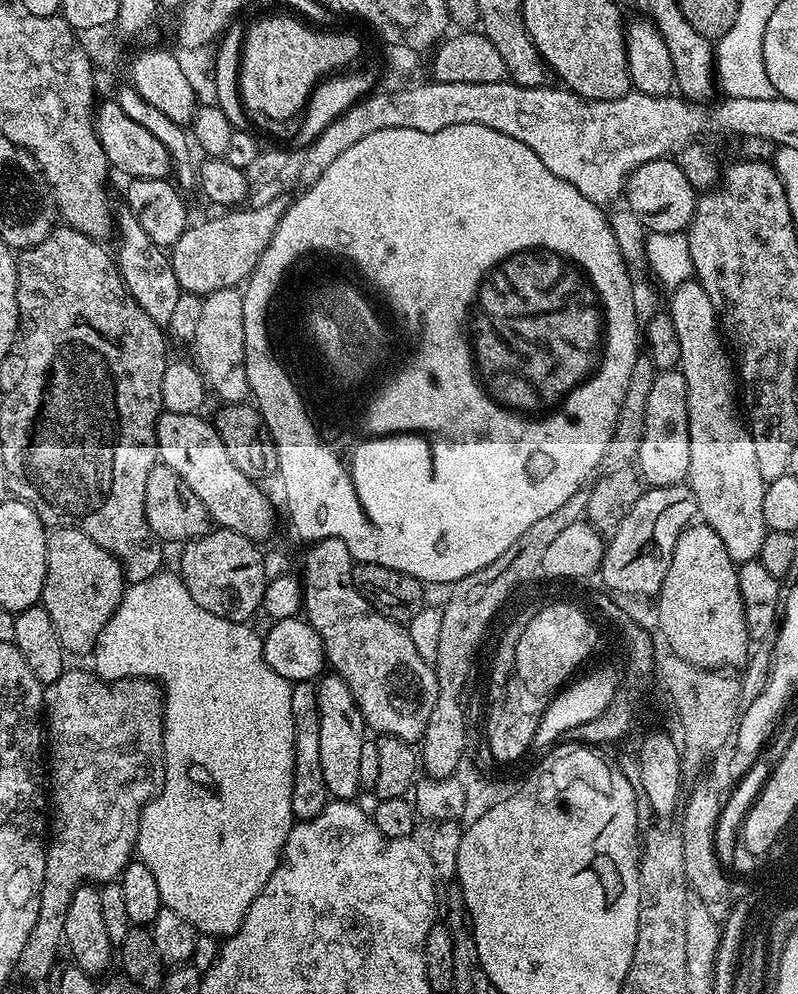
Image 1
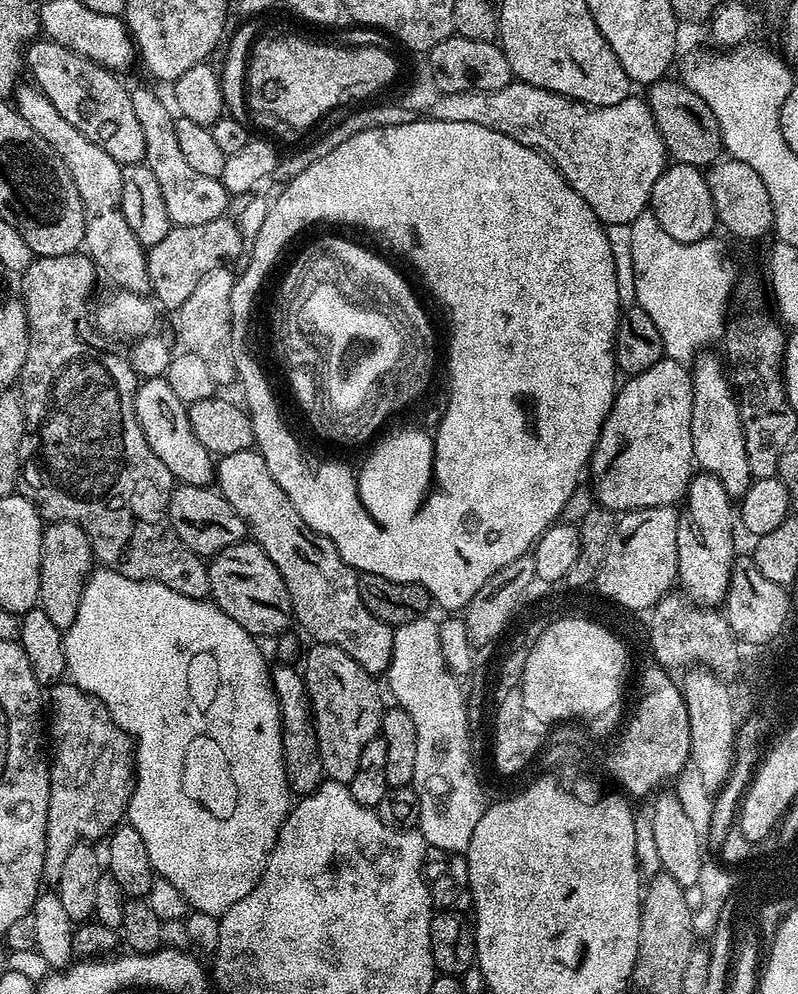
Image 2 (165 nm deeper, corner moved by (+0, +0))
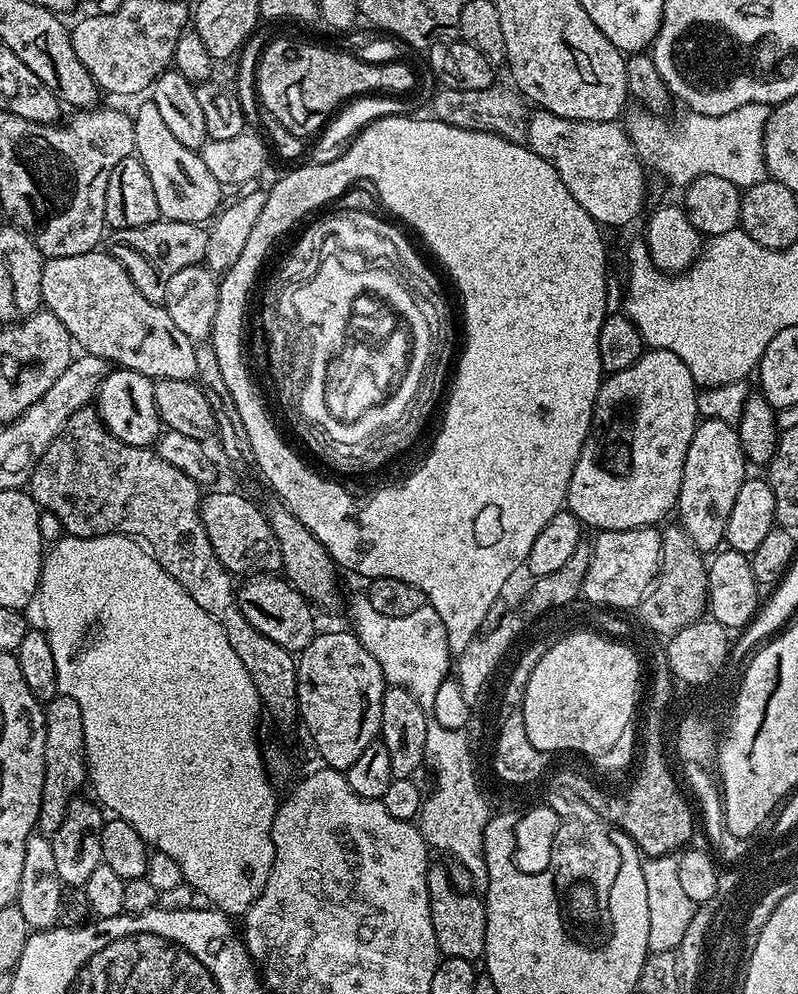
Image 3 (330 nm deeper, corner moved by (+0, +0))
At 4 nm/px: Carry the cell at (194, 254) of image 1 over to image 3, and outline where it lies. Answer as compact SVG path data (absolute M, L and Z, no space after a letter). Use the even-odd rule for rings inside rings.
M161 218L150 222L150 226L115 229L107 237L106 251L120 263L126 274L130 274L130 282L142 290L147 300L160 302L166 294L166 282L170 282L178 270L186 270L186 266L194 266L203 261L207 241L207 227Z

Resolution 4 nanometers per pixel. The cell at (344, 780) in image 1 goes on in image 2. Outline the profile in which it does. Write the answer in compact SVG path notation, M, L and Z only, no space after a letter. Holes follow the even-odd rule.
M318 643L311 647L304 656L302 671L312 703L324 774L329 780L347 785L358 771L358 761L362 758L362 750L366 750L366 742L380 735L380 717L386 711L386 704L380 701L377 677L362 670L346 650Z

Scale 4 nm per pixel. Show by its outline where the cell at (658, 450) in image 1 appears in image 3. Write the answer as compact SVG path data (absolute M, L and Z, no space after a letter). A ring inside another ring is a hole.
M645 350L634 366L605 375L592 411L592 428L588 431L570 478L567 511L573 512L581 525L588 527L589 524L596 532L659 525L659 520L671 508L673 511L680 499L686 450L690 450L690 438L694 438L700 416L697 395L698 385L690 370L686 370L686 362L682 362L678 354L670 354L670 350Z

